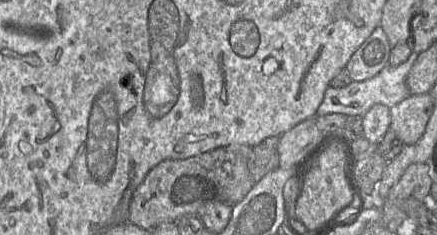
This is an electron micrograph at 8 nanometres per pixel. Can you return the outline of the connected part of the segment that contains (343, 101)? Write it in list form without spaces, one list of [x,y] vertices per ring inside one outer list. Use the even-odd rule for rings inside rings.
[[[411,52],[409,58],[398,66],[387,64],[378,74],[363,81],[352,81],[345,87],[334,88],[328,86],[325,90],[322,103],[319,105],[317,115],[331,113],[362,117],[373,105],[383,104],[391,108],[410,96],[406,78],[418,54]]]

